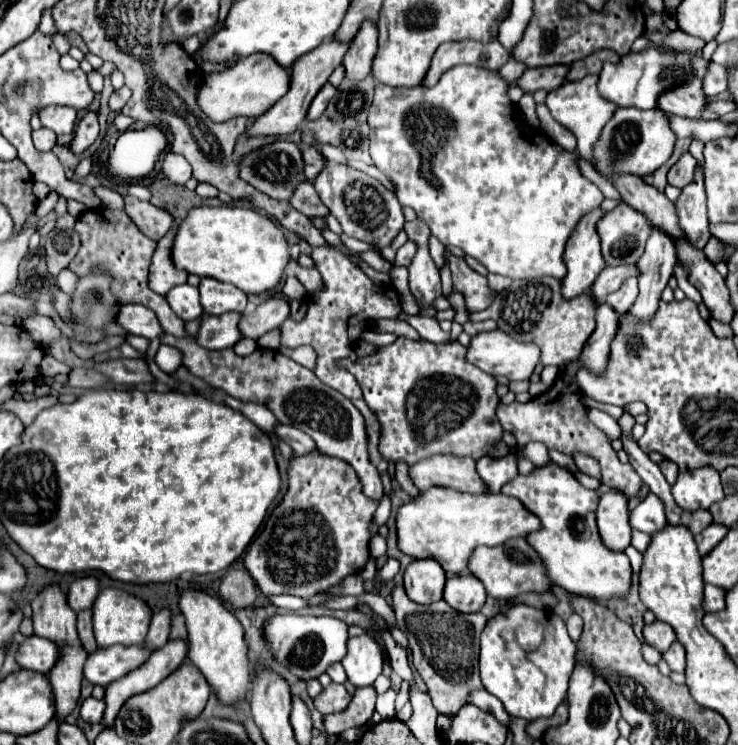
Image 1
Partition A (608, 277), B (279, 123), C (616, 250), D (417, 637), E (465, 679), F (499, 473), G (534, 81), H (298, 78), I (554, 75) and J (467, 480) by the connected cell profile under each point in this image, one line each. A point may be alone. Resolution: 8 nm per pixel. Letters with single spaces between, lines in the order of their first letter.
A
B H
C
D E
F
G I
J

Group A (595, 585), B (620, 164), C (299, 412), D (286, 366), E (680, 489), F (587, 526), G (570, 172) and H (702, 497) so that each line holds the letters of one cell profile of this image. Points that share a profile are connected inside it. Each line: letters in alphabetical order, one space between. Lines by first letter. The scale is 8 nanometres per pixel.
A F
B
C D
E H
G

